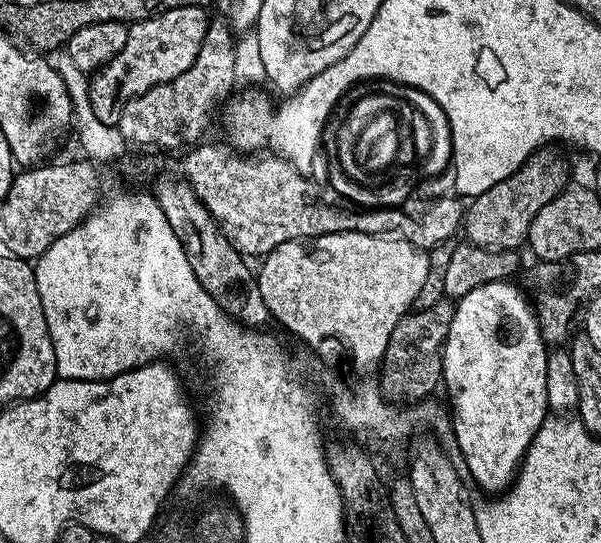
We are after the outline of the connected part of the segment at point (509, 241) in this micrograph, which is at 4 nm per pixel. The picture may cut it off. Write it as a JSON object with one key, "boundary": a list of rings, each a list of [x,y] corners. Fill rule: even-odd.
{"boundary":[[[544,146],[539,151],[521,165],[521,167],[509,178],[505,178],[501,182],[497,182],[497,186],[489,186],[489,190],[485,190],[479,196],[474,197],[466,205],[462,231],[467,231],[466,239],[472,244],[476,244],[479,248],[493,248],[496,250],[515,250],[527,239],[527,231],[533,222],[533,218],[537,218],[537,213],[541,210],[541,206],[549,206],[549,202],[553,202],[553,198],[557,198],[557,194],[568,187],[567,180],[567,160],[559,152],[554,152],[554,147]]]}

